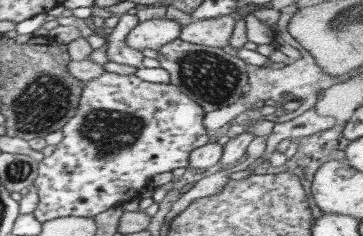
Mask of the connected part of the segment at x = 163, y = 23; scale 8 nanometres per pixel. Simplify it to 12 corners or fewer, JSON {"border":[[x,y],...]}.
{"border":[[165,18],[138,22],[126,33],[132,49],[158,49],[182,25]]}

